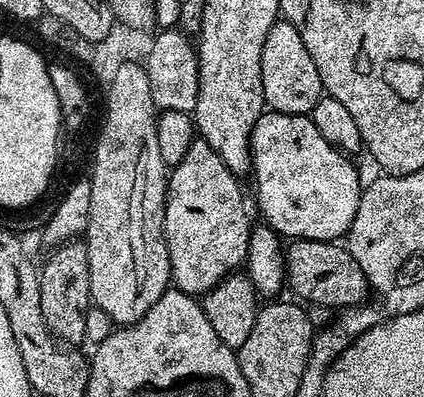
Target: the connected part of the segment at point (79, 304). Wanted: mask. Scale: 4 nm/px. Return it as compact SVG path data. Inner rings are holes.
M82 241L64 242L51 250L50 257L41 264L39 298L42 317L54 338L66 345L78 345L86 331L86 311L90 309L89 255Z

